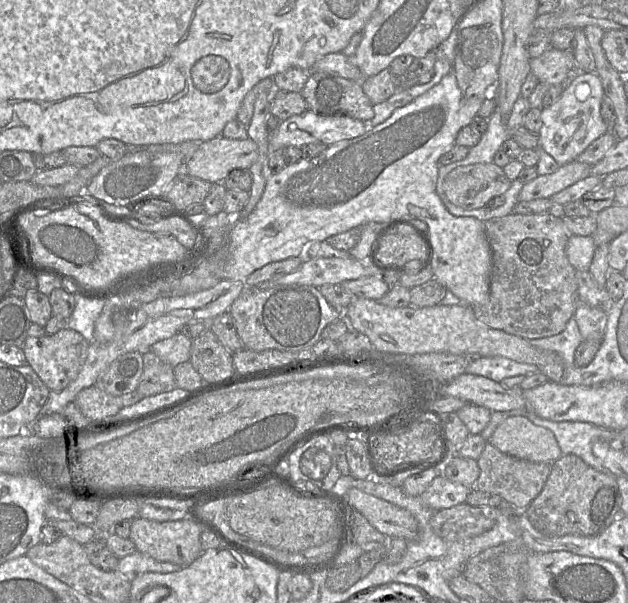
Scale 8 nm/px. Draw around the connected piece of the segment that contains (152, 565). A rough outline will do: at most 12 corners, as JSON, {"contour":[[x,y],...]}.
{"contour":[[139,551],[119,558],[116,570],[132,581],[145,572],[169,573],[187,566]]}

